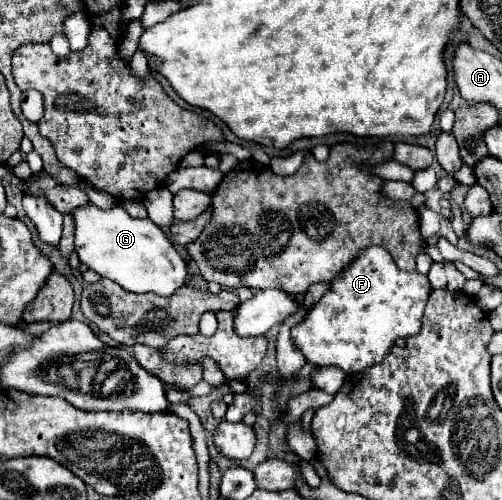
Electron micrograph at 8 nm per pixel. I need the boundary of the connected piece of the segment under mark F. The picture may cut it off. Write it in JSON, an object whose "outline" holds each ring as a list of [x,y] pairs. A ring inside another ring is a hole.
{"outline":[[[368,246],[366,250],[362,250],[362,254],[358,254],[358,258],[354,258],[354,262],[350,262],[348,268],[344,268],[332,278],[332,284],[326,294],[308,310],[306,318],[298,326],[294,326],[292,342],[312,364],[338,366],[348,374],[362,372],[382,362],[382,358],[390,354],[398,340],[406,340],[418,334],[418,330],[422,328],[422,314],[430,290],[432,286],[426,274],[398,270],[388,250],[382,250],[382,246]]]}

